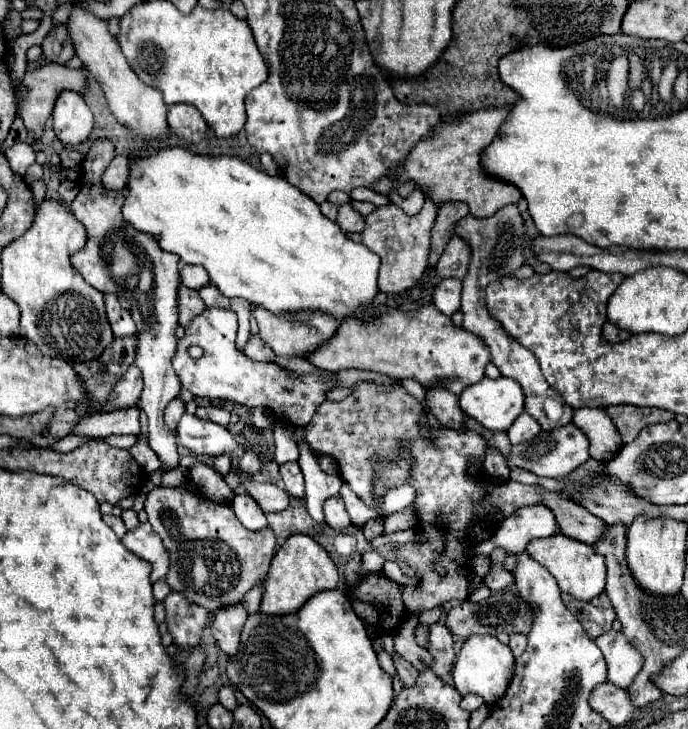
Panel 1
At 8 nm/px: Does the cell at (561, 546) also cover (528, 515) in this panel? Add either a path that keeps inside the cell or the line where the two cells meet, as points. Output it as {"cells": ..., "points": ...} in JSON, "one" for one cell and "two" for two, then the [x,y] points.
{"cells":"two","points":[[526,553],[526,547],[528,546],[529,542],[532,542],[534,539],[548,538],[549,536],[552,536],[556,533]]}

